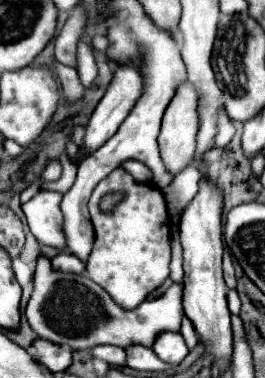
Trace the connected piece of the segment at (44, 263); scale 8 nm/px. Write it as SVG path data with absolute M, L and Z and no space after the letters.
M40 255L34 275L34 291L26 307L26 317L30 327L42 339L66 345L74 351L92 349L96 345L116 345L122 349L132 345L152 347L160 333L180 331L180 323L184 317L182 285L172 283L162 297L144 301L140 307L128 311L122 309L100 285L92 283L86 275L56 271L52 269L50 259Z

